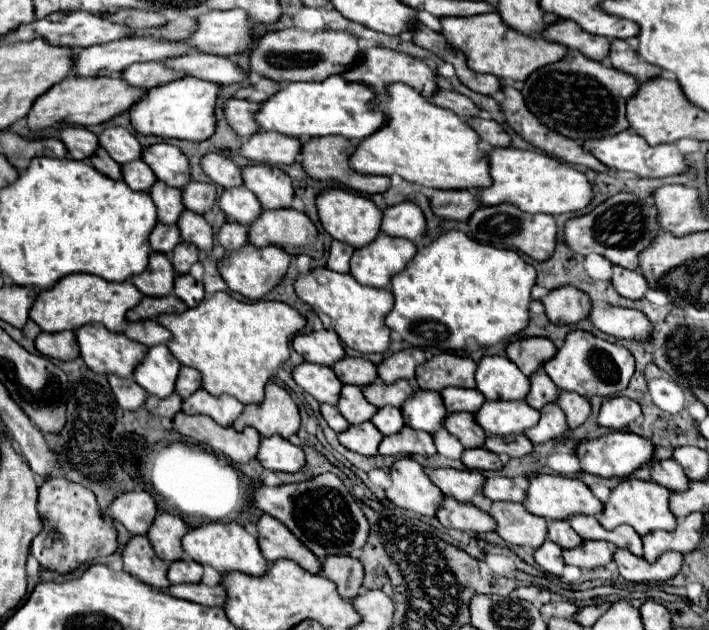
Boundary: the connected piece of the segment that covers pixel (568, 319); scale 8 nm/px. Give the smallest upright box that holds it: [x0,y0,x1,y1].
[542,286,592,324]

